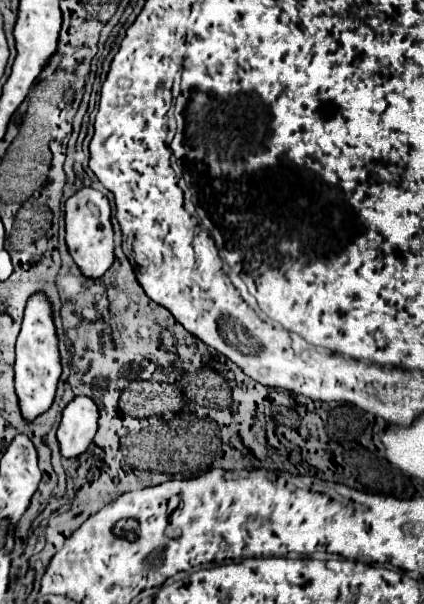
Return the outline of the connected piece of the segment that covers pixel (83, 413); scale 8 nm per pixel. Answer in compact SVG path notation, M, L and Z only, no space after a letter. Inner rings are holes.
M86 395L74 397L62 411L62 421L56 431L62 457L82 455L98 431L98 407Z

